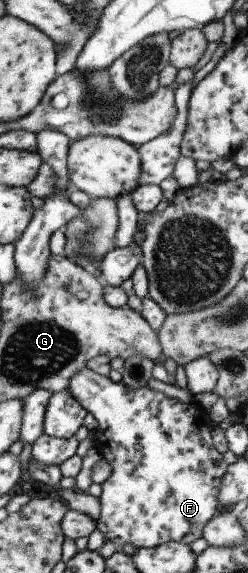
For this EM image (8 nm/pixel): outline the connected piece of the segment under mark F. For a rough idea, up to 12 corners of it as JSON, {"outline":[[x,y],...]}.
{"outline":[[88,366],[98,530],[190,545],[219,509],[209,418]]}

